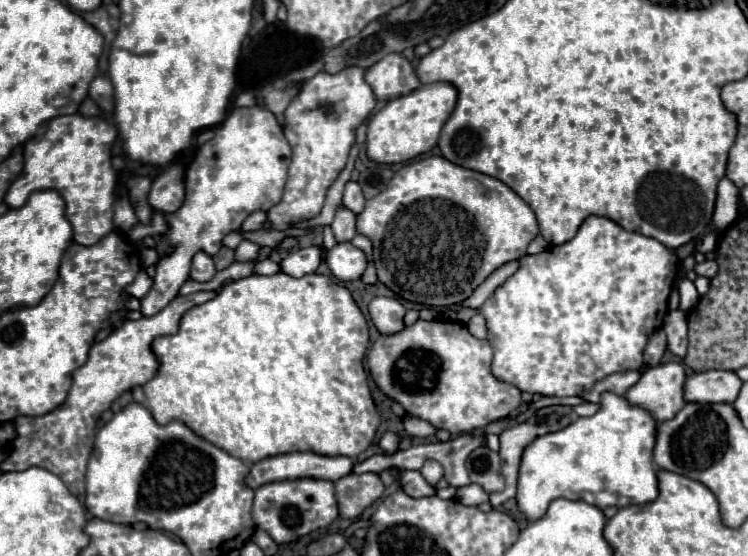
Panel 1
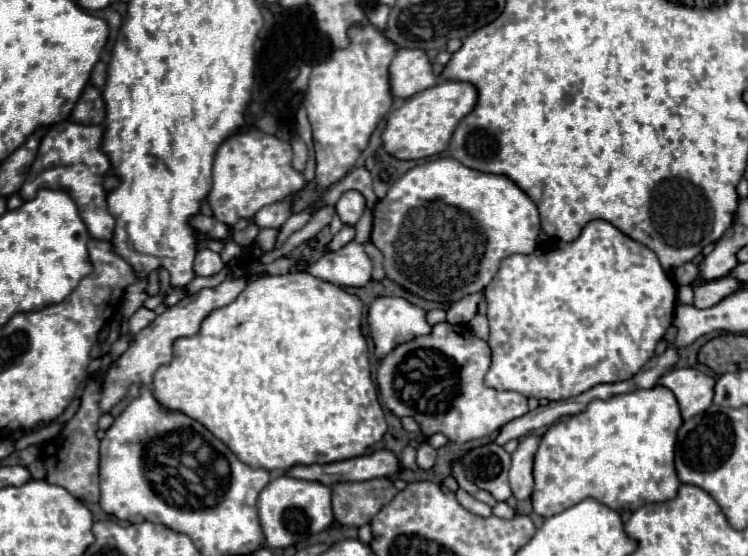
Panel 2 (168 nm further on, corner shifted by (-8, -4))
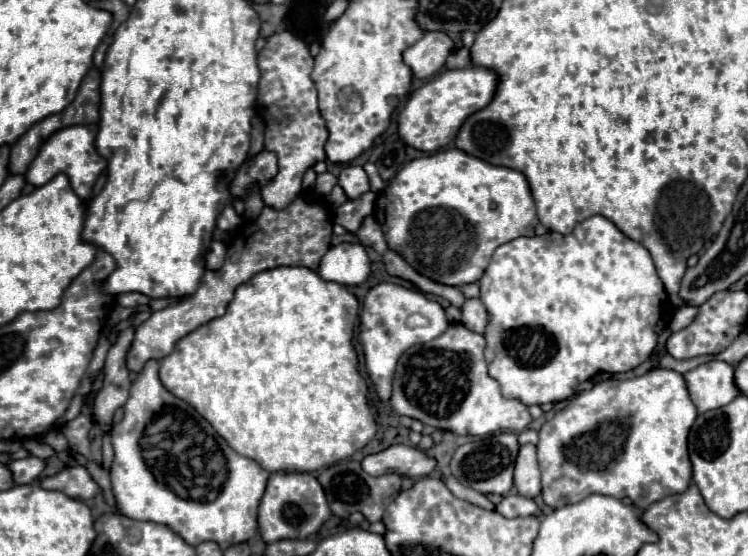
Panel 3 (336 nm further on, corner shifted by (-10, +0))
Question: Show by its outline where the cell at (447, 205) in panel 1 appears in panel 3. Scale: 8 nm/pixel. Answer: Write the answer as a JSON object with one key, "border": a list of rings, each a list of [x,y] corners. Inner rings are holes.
{"border":[[[457,148],[439,150],[411,160],[377,196],[373,218],[383,228],[387,246],[409,266],[433,282],[457,288],[479,282],[483,270],[491,262],[491,254],[503,246],[503,242],[511,242],[511,238],[533,236],[533,228],[539,222],[527,178],[521,172],[505,166],[493,166]]]}

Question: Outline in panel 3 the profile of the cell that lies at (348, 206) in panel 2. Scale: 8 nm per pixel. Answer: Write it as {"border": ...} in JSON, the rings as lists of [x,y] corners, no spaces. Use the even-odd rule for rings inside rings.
{"border":[[[345,166],[339,174],[339,186],[345,190],[349,200],[357,200],[369,192],[369,180],[361,166]]]}

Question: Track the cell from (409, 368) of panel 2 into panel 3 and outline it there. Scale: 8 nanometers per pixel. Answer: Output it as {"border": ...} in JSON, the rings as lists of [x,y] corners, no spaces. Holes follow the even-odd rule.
{"border":[[[449,324],[447,332],[439,338],[405,350],[393,376],[393,394],[389,400],[393,412],[459,436],[485,436],[497,430],[525,430],[533,420],[527,406],[501,394],[497,380],[487,374],[483,350],[485,338],[467,330],[463,324]]]}

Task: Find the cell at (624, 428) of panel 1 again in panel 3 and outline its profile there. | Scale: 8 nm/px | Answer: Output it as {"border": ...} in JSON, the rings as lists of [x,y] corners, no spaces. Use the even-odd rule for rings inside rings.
{"border":[[[653,368],[649,372],[645,372],[643,376],[631,378],[631,380],[605,380],[601,381],[591,388],[585,390],[581,394],[577,394],[567,408],[563,408],[561,412],[557,412],[549,422],[543,424],[543,428],[539,430],[539,444],[537,444],[537,458],[539,458],[539,466],[541,466],[541,474],[543,474],[543,502],[551,508],[563,508],[567,504],[575,504],[581,502],[583,498],[587,498],[589,494],[605,494],[605,496],[615,496],[619,500],[629,498],[633,500],[633,504],[637,508],[647,508],[649,504],[669,496],[669,494],[679,494],[685,492],[689,482],[691,482],[691,462],[689,462],[689,454],[687,454],[687,434],[691,424],[697,418],[697,410],[693,406],[693,402],[689,400],[687,388],[685,388],[685,380],[679,372],[675,370],[665,370],[665,368]]]}

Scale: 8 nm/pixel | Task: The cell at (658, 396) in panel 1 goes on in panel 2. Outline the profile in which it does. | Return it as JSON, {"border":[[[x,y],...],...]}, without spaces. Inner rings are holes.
{"border":[[[673,368],[665,376],[661,376],[657,384],[673,390],[683,420],[705,412],[713,404],[715,378],[697,368]]]}

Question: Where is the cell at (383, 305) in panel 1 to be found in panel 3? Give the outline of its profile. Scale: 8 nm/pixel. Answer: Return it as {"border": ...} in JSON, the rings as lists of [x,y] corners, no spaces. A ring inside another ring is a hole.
{"border":[[[389,282],[377,284],[369,290],[365,302],[363,302],[363,312],[361,312],[361,334],[359,340],[363,344],[365,352],[365,366],[371,376],[371,382],[377,386],[377,396],[387,402],[391,396],[391,378],[397,366],[399,356],[413,344],[419,342],[429,342],[445,332],[441,324],[443,310],[437,306],[437,302],[427,300],[425,294],[417,290],[409,290],[403,286],[395,286]],[[413,314],[421,314],[427,318],[425,326],[407,326],[405,320],[409,320]]]}

